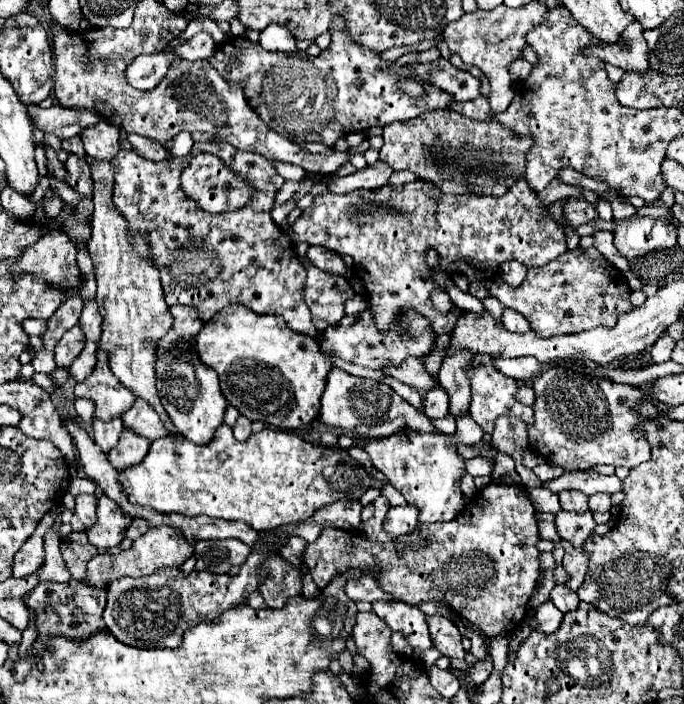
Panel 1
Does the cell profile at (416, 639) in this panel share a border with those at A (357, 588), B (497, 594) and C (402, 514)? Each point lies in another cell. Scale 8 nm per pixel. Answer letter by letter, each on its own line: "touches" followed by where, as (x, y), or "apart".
A: touches (383, 599)
B: touches (405, 602)
C: apart

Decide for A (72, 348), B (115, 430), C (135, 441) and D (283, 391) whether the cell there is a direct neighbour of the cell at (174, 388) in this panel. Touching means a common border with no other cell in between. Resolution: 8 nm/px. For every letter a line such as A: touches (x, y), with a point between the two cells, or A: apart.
A: apart
B: apart
C: apart
D: touches (213, 369)

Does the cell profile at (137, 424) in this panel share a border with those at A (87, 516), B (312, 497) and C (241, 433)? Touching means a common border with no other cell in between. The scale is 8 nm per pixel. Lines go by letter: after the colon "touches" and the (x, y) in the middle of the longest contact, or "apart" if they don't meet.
A: apart
B: touches (160, 437)
C: apart

